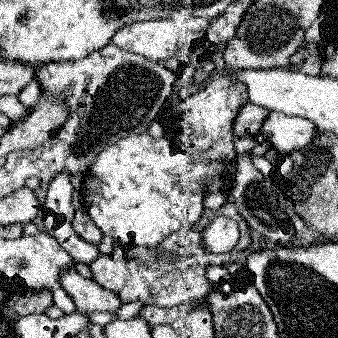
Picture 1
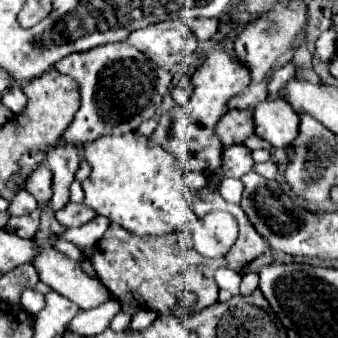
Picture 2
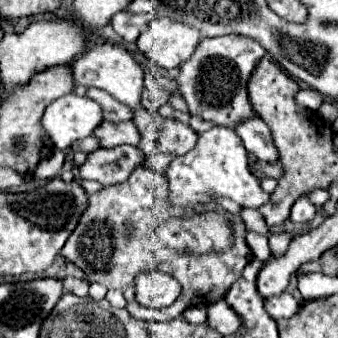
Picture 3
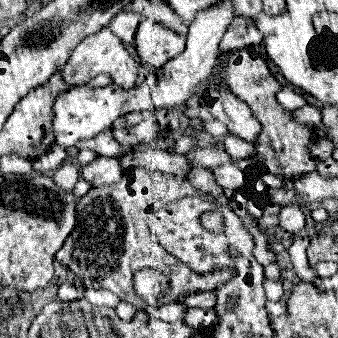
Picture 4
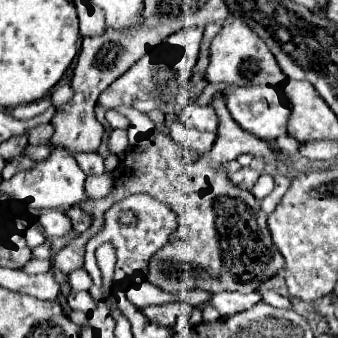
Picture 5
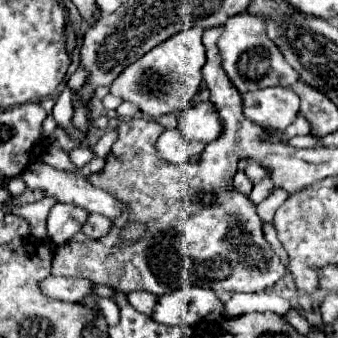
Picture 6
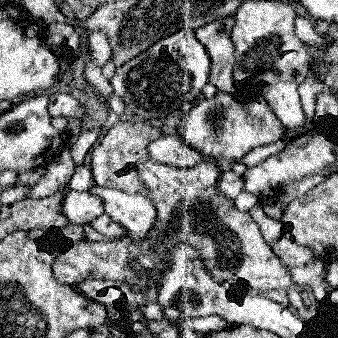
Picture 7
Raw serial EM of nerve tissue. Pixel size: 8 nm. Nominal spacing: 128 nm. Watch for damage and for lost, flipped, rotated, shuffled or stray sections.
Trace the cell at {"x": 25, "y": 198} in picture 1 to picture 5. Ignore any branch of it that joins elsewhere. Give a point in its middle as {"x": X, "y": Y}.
{"x": 57, "y": 224}

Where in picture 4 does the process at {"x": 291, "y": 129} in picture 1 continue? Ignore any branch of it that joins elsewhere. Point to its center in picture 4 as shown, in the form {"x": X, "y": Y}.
{"x": 80, "y": 113}

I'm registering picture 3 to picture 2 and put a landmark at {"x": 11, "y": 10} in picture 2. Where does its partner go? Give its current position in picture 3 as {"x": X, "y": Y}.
{"x": 326, "y": 10}

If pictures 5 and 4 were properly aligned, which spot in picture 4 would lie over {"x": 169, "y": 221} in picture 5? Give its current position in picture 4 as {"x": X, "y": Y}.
{"x": 168, "y": 221}

